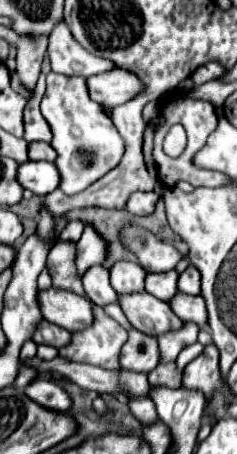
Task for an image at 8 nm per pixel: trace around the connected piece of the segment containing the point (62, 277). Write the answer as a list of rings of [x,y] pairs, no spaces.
[[[62,241],[54,243],[48,255],[48,271],[52,275],[54,287],[84,295],[82,281],[78,279],[78,273],[76,273],[74,255],[76,255],[76,249],[72,243],[62,243]]]

